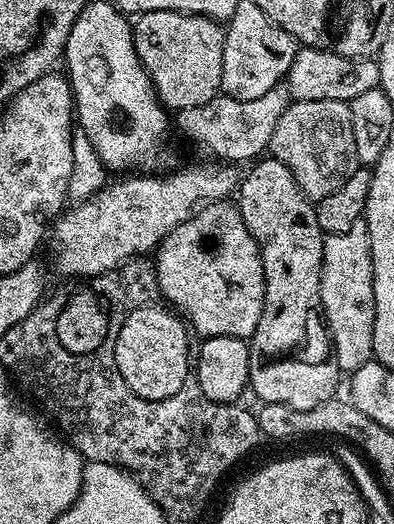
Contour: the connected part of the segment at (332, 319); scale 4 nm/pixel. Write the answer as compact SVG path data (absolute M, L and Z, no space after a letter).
M365 219L352 222L344 234L327 235L324 240L322 277L320 278L322 315L330 333L334 361L343 373L360 370L364 362L374 359L374 275L372 254Z

